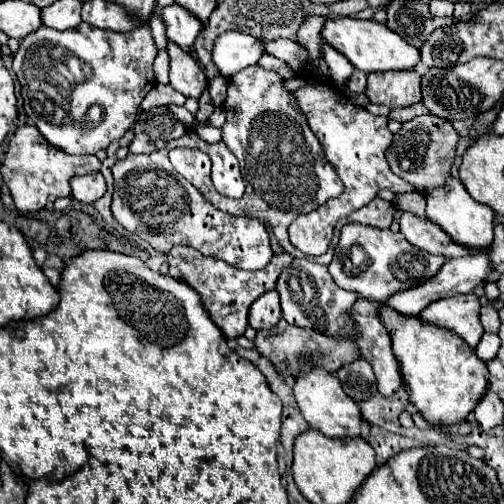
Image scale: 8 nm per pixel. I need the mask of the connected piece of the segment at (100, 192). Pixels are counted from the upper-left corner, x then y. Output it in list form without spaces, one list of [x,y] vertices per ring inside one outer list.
[[[93,173],[93,175],[75,175],[71,179],[71,189],[73,189],[73,197],[77,201],[83,203],[95,203],[99,197],[105,195],[105,179],[101,173]]]

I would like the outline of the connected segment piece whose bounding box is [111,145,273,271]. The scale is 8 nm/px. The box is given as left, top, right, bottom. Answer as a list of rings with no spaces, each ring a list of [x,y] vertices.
[[[169,145],[149,153],[133,155],[113,165],[113,217],[129,231],[145,239],[153,249],[169,253],[173,245],[189,245],[203,255],[217,257],[233,267],[245,271],[259,271],[269,265],[273,251],[269,247],[269,233],[257,219],[235,217],[219,211],[209,203],[183,175],[179,175],[167,153]]]

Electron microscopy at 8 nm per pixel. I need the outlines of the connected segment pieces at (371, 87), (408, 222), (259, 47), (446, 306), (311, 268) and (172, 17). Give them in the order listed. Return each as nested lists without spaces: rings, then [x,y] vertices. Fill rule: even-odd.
[[[387,71],[385,75],[367,75],[367,97],[371,103],[407,107],[421,101],[421,77],[413,71]]]
[[[403,211],[399,225],[405,239],[427,253],[445,255],[447,259],[473,255],[473,251],[465,251],[465,247],[457,247],[453,239],[449,239],[449,235],[443,235],[443,231],[427,217],[417,217],[411,211]]]
[[[225,31],[215,39],[213,63],[217,65],[219,73],[229,79],[237,75],[237,71],[255,65],[263,53],[265,51],[261,39],[237,31]]]
[[[467,293],[449,299],[439,299],[437,303],[425,307],[419,317],[427,323],[455,331],[471,349],[475,349],[481,335],[485,333],[479,321],[479,309],[481,305],[477,295]]]
[[[293,259],[293,263],[279,275],[277,279],[277,291],[281,295],[281,309],[283,309],[283,319],[291,325],[301,325],[301,327],[311,327],[321,331],[327,337],[337,337],[337,339],[351,339],[357,341],[357,323],[351,319],[351,309],[353,303],[357,301],[357,293],[345,291],[337,287],[333,277],[329,275],[325,265],[311,263],[309,259]],[[287,281],[313,281],[313,297],[309,301],[297,303],[293,299],[293,291],[289,289]]]
[[[173,3],[169,7],[155,5],[155,13],[165,23],[167,39],[173,41],[173,43],[177,43],[181,49],[189,51],[189,47],[195,43],[195,37],[203,29],[203,23],[193,13],[189,13],[187,9],[183,9],[177,3]]]

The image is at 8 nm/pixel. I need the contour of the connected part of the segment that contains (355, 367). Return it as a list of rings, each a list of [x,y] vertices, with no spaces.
[[[353,361],[345,367],[341,367],[337,371],[337,377],[343,385],[343,391],[355,401],[363,401],[377,393],[373,369],[365,361]]]

